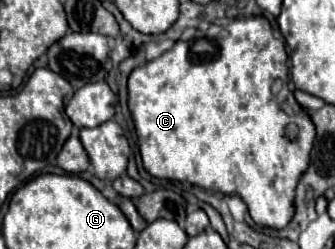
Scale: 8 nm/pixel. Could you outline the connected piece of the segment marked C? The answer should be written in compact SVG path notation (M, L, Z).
M249 17L249 19L235 19L227 25L211 25L207 31L197 31L197 37L193 41L177 41L167 53L161 57L149 61L143 67L133 69L129 75L128 83L128 107L137 129L139 137L139 151L143 159L143 167L147 169L149 175L157 179L167 179L167 181L187 181L191 185L199 185L209 191L217 191L223 195L239 195L249 209L251 219L255 221L257 227L269 227L269 229L285 229L289 221L295 215L295 187L305 173L309 165L309 153L315 141L315 125L307 111L297 105L295 97L287 93L285 89L281 93L271 93L271 85L275 79L287 79L289 77L289 67L287 67L287 53L285 53L285 43L277 39L271 31L271 25L265 17Z

